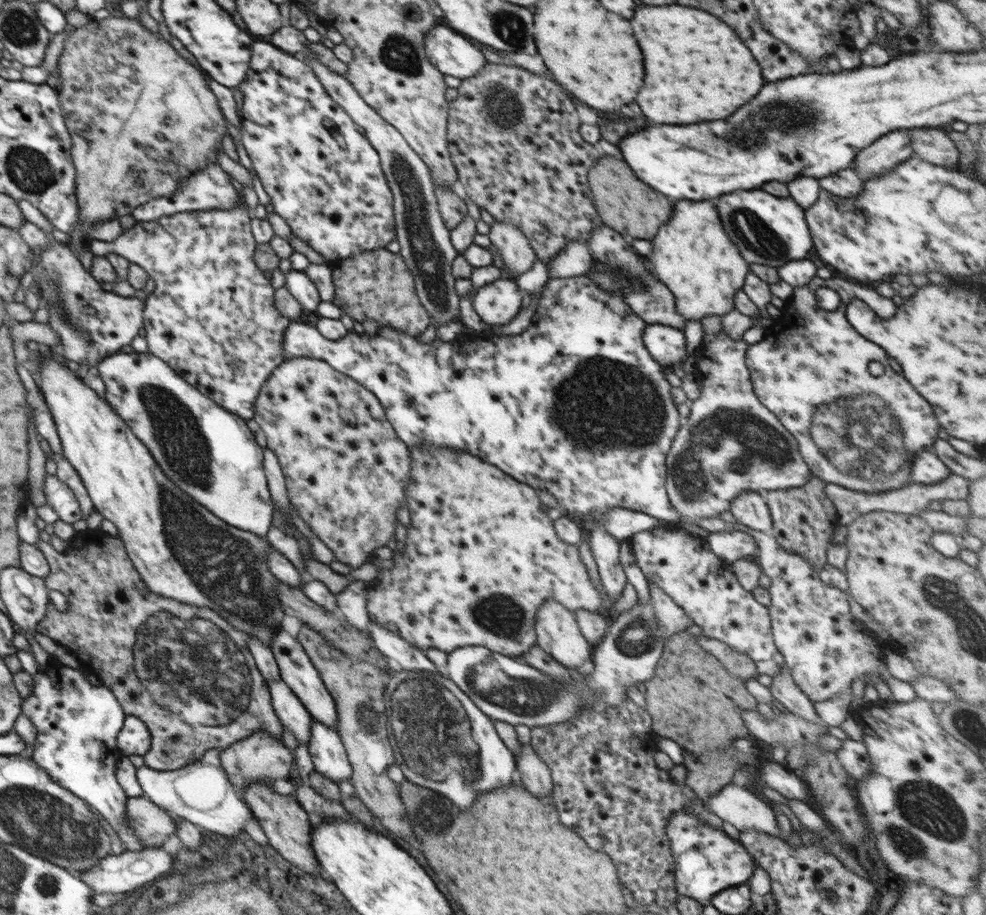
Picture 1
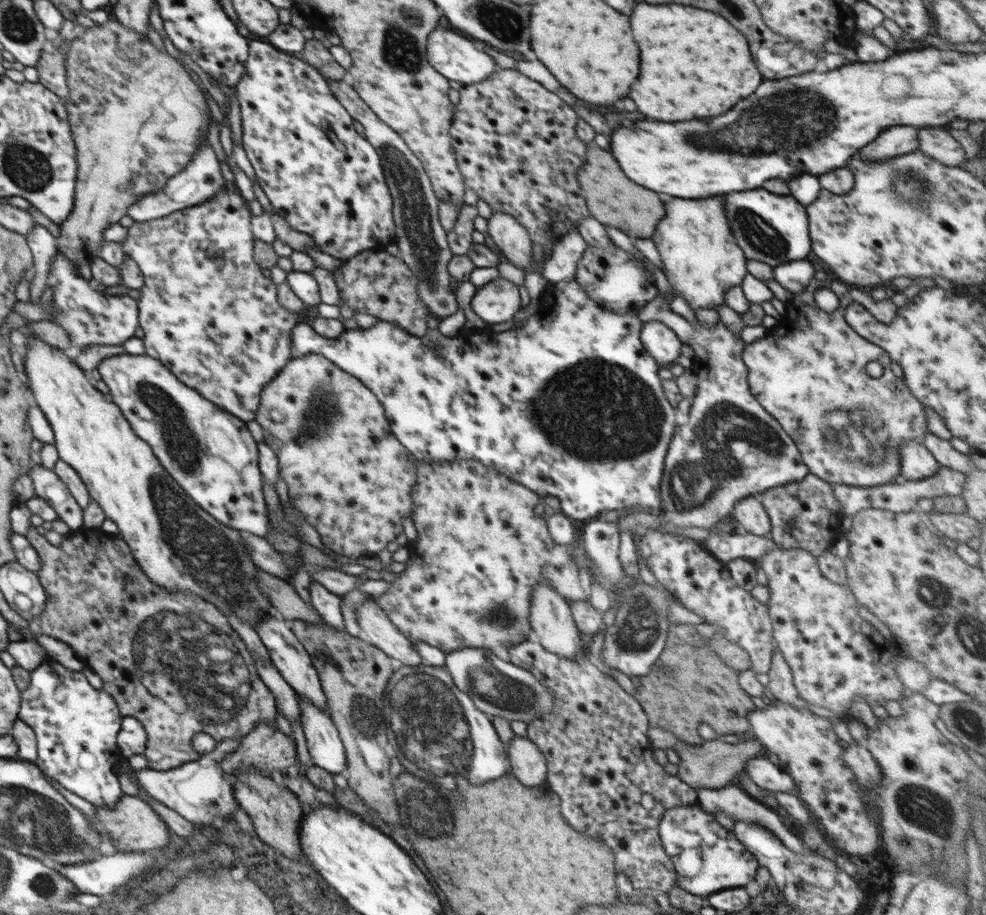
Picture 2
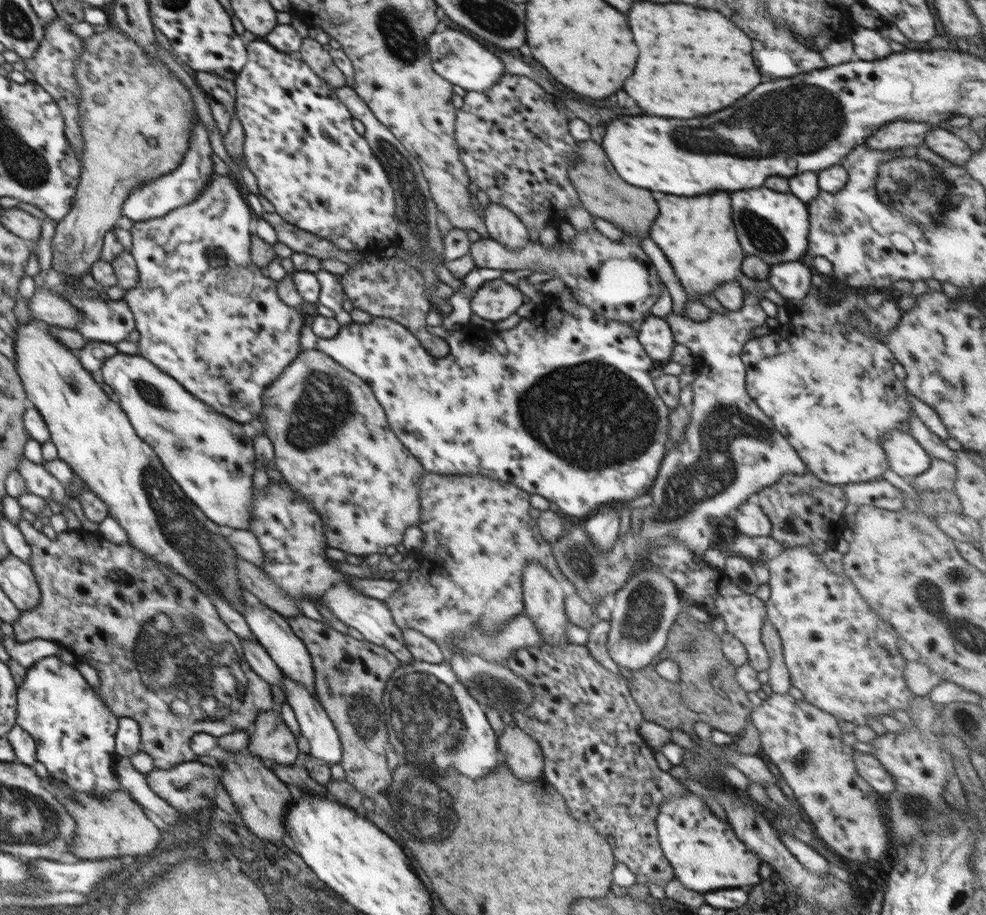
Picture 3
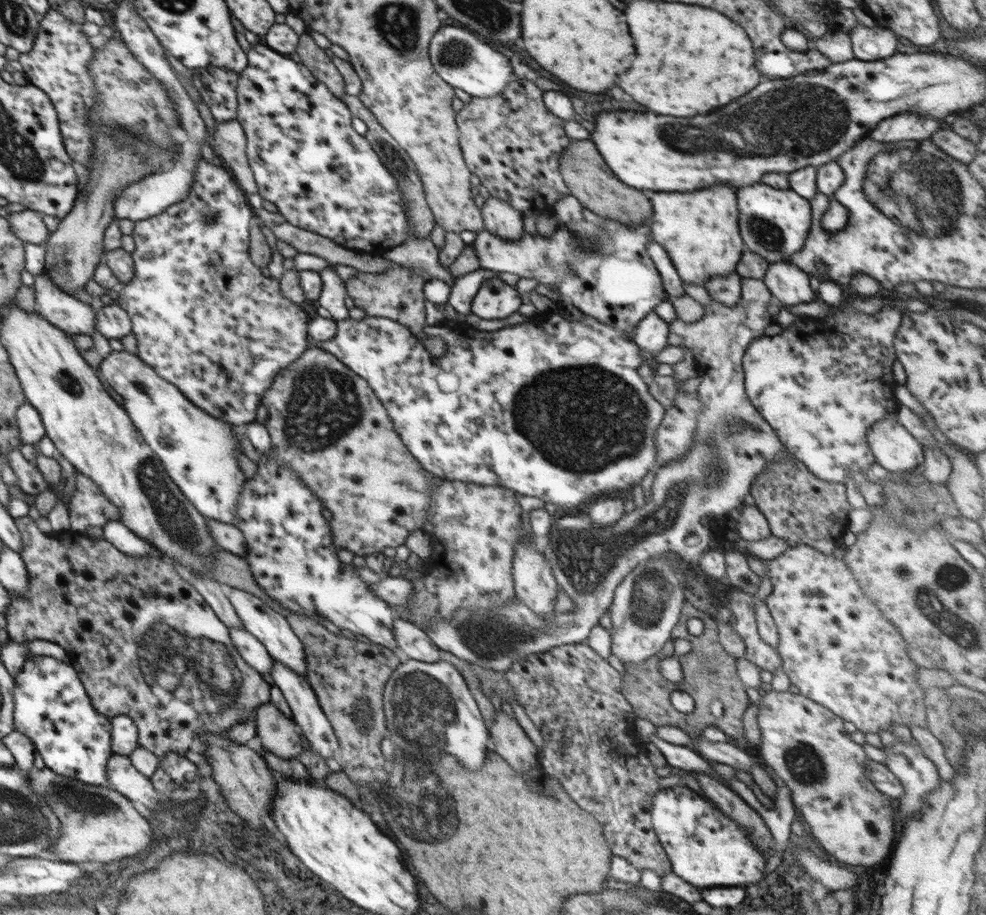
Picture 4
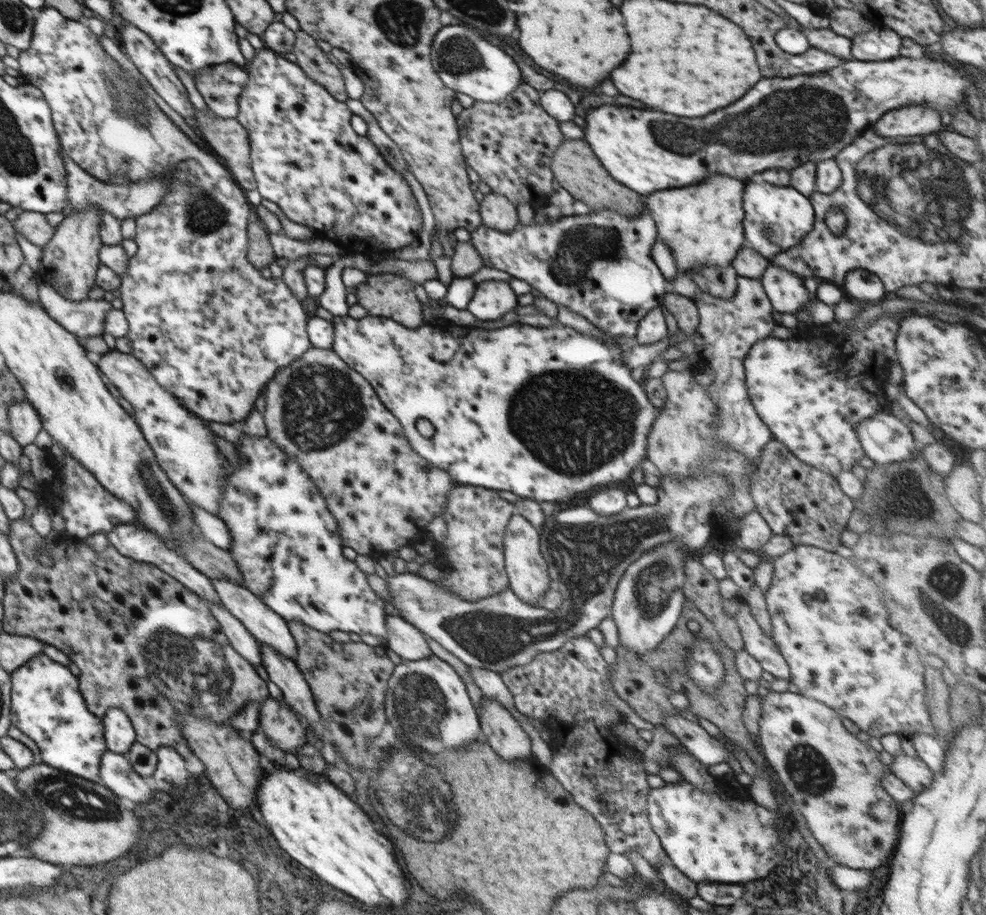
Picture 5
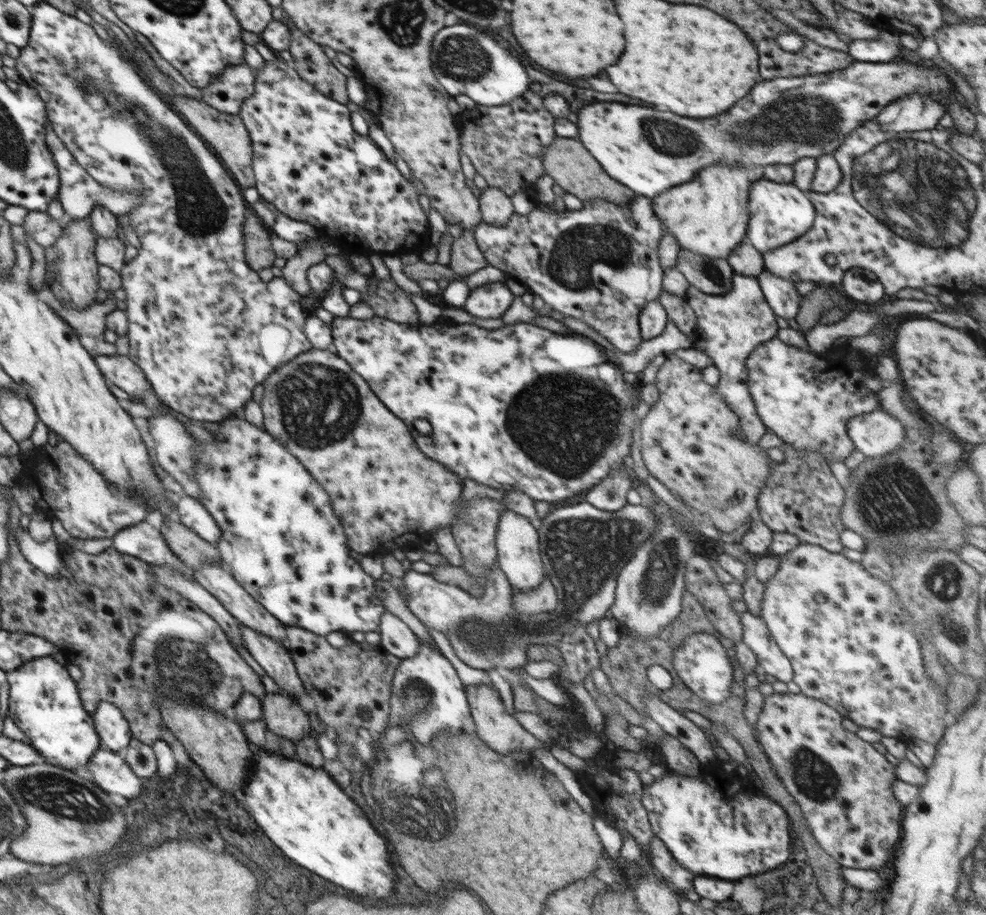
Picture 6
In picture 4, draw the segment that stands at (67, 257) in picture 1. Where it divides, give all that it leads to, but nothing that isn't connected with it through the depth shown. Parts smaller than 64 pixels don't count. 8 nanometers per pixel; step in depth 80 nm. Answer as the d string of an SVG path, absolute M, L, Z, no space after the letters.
M95 305L94 330L108 340L121 340L132 332L129 314L120 305Z

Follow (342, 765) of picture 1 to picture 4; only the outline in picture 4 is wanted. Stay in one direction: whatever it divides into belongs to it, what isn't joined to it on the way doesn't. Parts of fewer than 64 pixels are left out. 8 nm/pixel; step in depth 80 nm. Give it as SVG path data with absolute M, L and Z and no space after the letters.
M273 660L270 674L274 679L274 685L278 686L285 696L286 702L288 702L291 708L292 719L302 729L302 734L304 734L307 742L309 742L308 745L310 745L311 750L322 758L330 758L338 750L339 742L333 726L324 714L311 684L302 675L298 675L298 673L288 669L277 660Z

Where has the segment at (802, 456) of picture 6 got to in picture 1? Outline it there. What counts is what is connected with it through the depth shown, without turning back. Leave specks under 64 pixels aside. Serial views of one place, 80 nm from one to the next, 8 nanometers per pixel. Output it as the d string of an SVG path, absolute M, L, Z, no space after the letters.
M812 476L804 486L763 493L773 520L772 536L782 548L806 558L817 570L827 563L826 551L831 546L834 529L838 526L836 507L823 492L824 483L822 479Z

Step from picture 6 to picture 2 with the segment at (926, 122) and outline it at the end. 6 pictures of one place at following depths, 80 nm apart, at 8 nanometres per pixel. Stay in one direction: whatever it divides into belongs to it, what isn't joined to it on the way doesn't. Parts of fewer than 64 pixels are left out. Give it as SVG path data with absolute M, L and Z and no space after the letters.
M894 126L882 132L874 142L860 150L865 160L883 160L910 154L910 150L918 148L918 130L910 126Z

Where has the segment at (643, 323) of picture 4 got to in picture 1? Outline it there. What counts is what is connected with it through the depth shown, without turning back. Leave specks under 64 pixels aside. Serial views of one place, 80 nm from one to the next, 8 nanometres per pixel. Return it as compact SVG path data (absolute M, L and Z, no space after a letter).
M645 325L643 343L651 357L661 365L683 362L688 356L685 332L671 326Z

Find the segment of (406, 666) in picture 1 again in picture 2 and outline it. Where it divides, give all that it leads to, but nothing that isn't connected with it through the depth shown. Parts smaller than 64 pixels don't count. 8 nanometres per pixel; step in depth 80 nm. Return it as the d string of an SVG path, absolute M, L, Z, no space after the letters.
M366 598L355 609L364 639L368 643L377 646L390 658L400 660L405 666L416 667L426 664L413 642L388 620L374 598Z

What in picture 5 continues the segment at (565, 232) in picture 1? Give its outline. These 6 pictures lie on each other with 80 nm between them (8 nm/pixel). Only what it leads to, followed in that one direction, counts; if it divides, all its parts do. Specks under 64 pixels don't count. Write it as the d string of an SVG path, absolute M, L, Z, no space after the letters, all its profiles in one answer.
M520 83L502 102L483 103L476 101L473 106L465 108L457 115L457 127L460 135L461 151L465 162L475 170L492 192L500 194L513 205L519 202L530 204L531 195L548 197L559 192L554 188L554 175L551 169L551 160L554 151L566 138L562 134L560 121L552 118L542 108L540 91L528 83Z

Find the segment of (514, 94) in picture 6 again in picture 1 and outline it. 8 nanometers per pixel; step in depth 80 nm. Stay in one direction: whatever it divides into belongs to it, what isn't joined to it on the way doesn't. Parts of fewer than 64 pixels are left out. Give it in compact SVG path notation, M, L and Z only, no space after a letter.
M432 26L425 34L425 54L430 63L443 75L460 80L474 76L490 58L484 58L470 40L446 26Z

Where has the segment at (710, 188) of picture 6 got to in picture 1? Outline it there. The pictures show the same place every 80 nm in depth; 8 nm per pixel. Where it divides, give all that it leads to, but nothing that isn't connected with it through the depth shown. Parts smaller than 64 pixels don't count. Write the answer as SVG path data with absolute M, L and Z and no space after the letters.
M676 202L674 214L668 224L660 228L660 232L652 240L653 251L647 257L653 266L655 276L670 288L675 297L676 312L686 320L698 320L701 322L705 316L724 316L727 312L735 310L735 294L744 286L745 278L751 270L751 266L742 260L738 254L738 248L726 238L722 232L722 224L718 218L716 208L710 202Z

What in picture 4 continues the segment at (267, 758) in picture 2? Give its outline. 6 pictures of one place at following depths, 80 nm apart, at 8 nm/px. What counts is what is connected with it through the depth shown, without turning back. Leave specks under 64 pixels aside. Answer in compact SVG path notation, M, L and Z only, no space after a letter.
M271 702L259 706L256 709L254 718L256 725L257 736L253 745L256 747L263 746L268 752L279 756L282 759L290 759L297 757L304 751L303 738L300 738L300 733L296 731L295 721L288 719L274 704Z

